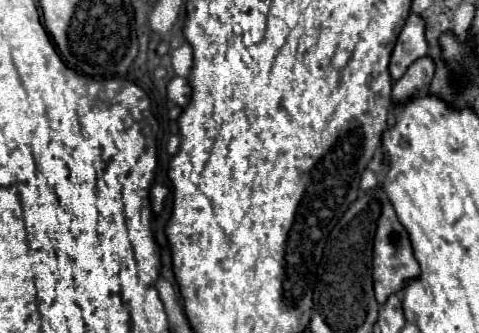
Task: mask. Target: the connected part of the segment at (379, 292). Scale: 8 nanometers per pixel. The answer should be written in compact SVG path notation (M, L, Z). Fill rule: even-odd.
M384 204L384 216L380 216L380 224L376 228L376 240L374 240L374 256L372 256L372 278L374 278L374 292L378 304L384 304L390 294L402 290L406 282L416 280L420 276L420 266L414 258L412 244L408 238L408 232L400 224L392 204Z

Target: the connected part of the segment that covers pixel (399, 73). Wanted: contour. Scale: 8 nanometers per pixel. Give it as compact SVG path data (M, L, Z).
M410 14L404 30L398 36L396 48L392 52L392 60L390 60L392 80L394 82L400 80L412 62L426 56L426 50L428 50L428 44L424 38L424 20Z

